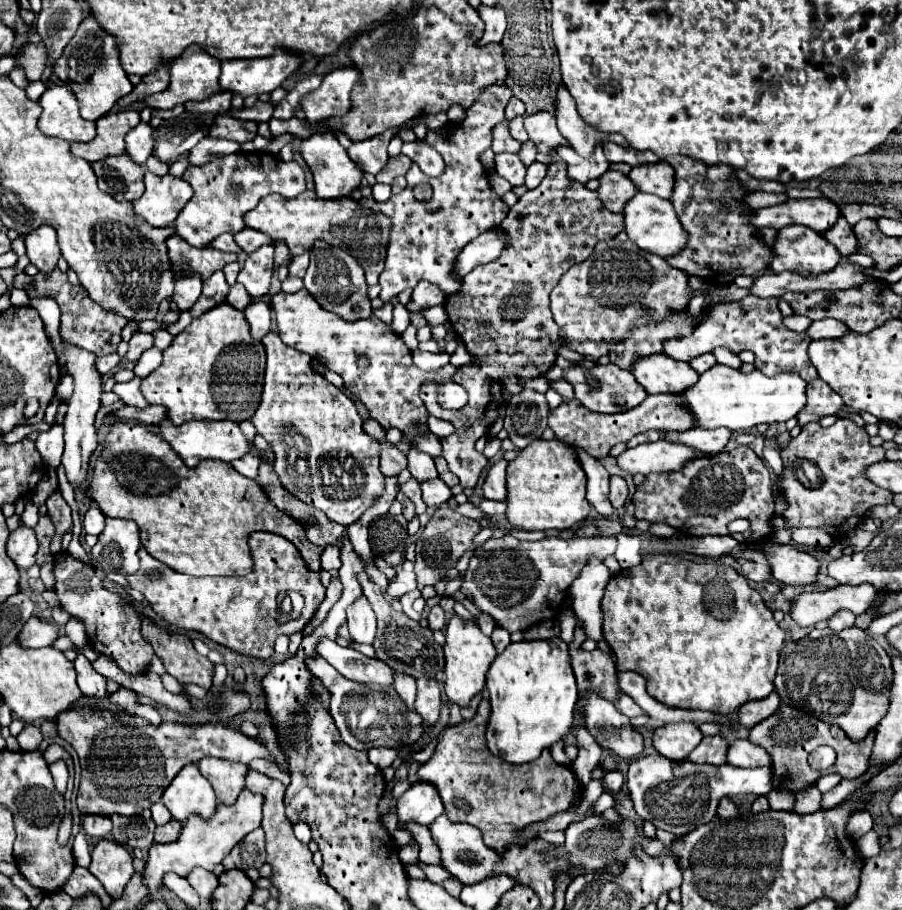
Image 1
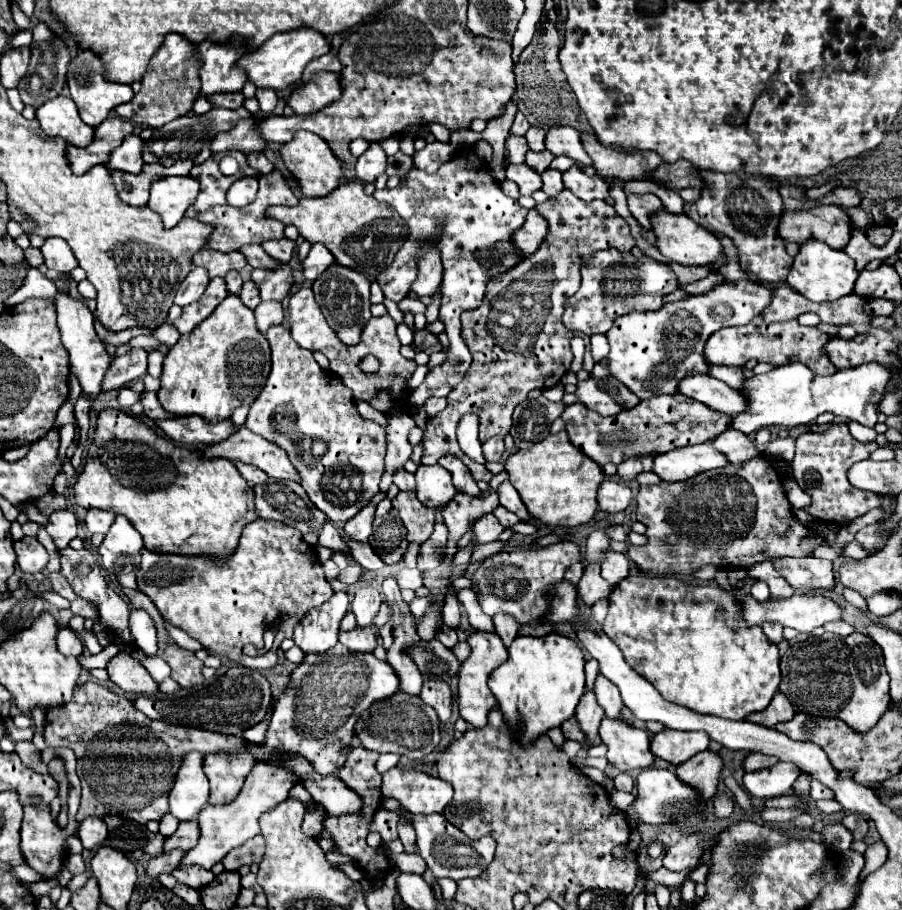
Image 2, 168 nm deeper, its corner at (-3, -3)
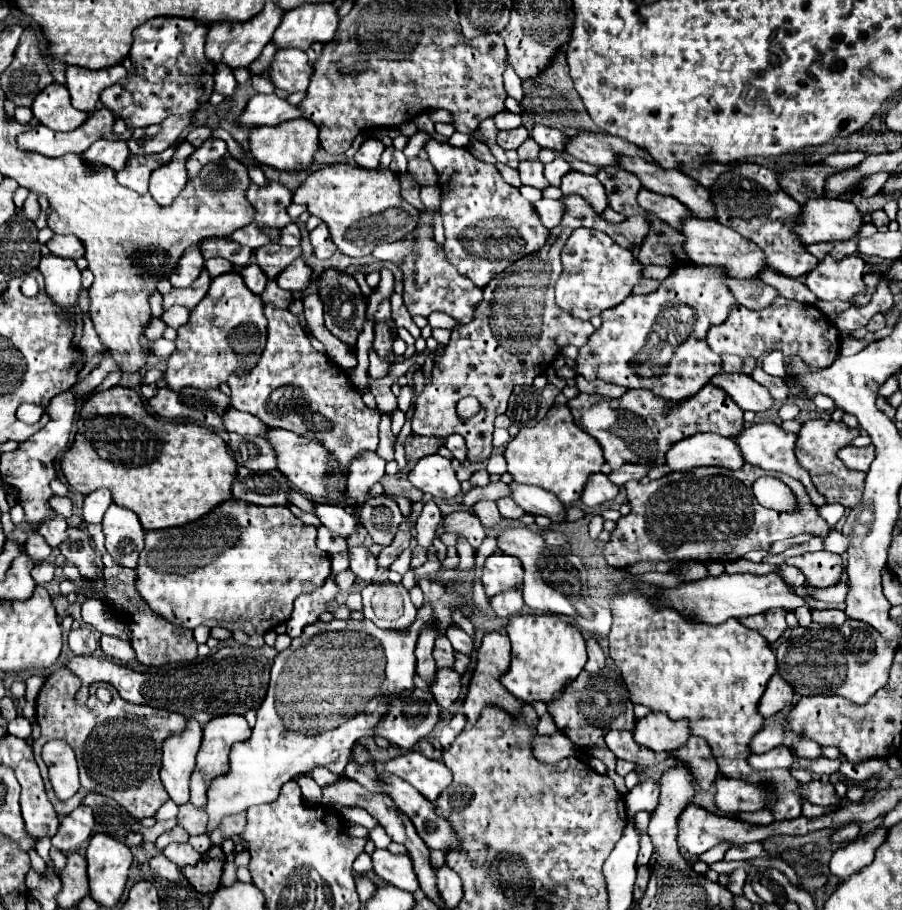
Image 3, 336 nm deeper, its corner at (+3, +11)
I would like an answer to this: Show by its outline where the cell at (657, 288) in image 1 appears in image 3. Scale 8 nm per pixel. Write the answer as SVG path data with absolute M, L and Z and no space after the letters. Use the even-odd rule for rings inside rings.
M575 230L561 252L561 260L563 274L555 286L557 306L573 318L581 320L589 320L593 316L599 316L603 310L621 304L627 296L631 296L633 286L645 278L645 266L627 248L619 246L599 230Z

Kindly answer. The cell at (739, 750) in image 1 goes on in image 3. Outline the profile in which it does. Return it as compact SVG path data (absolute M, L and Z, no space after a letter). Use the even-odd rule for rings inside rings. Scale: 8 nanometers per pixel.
M769 724L767 728L759 730L759 732L753 736L753 740L751 740L751 744L749 744L749 750L751 750L753 754L769 752L769 750L773 750L775 746L783 744L783 734L785 734L785 730L783 730L781 724Z

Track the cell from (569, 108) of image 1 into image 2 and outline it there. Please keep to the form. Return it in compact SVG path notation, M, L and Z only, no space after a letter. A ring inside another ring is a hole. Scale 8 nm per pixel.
M581 134L583 146L587 154L593 158L593 166L605 178L619 178L619 180L649 180L655 182L653 172L663 162L657 152L637 152L637 154L623 154L615 148L603 146L593 134Z

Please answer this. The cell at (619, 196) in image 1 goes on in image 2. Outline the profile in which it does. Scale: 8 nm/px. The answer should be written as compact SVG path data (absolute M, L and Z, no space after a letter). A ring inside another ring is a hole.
M631 194L627 196L627 202L629 202L631 214L645 230L651 228L651 222L649 222L651 212L659 212L659 208L663 208L663 202L655 194L641 194L641 196Z

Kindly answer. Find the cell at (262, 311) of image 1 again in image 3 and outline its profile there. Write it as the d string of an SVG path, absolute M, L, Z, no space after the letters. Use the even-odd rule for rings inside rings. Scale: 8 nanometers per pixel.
M269 280L265 290L261 292L261 300L263 300L265 306L271 304L271 306L281 310L281 308L289 308L289 304L293 300L293 294L289 290L281 290L273 280Z

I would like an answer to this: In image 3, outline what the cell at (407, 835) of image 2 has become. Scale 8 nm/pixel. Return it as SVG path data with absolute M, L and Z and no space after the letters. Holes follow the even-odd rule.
M373 758L369 762L369 766L357 766L357 762L349 762L345 768L345 776L359 782L361 786L365 786L369 792L377 792L377 794L385 794L385 786L377 782L377 774L373 770Z

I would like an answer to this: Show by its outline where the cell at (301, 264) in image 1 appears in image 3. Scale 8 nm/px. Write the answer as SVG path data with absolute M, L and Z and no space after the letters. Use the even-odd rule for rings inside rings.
M319 224L313 232L311 232L311 246L313 246L313 252L317 258L325 260L329 258L337 248L333 246L331 238L329 238L329 230L325 224Z

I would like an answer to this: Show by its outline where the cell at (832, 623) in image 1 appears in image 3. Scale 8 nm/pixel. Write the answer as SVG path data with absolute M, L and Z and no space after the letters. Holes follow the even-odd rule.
M829 608L829 610L813 610L813 622L827 624L827 626L841 626L847 620L843 610Z

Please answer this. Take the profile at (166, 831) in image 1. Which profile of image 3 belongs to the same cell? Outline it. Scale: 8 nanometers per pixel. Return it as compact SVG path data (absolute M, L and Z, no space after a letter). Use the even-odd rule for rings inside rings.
M187 802L187 804L179 806L177 824L181 828L185 828L189 834L203 834L205 826L207 826L207 814L203 808L197 808L191 802Z

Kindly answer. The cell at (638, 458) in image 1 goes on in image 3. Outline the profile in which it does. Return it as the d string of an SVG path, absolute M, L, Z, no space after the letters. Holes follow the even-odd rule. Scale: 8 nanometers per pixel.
M695 434L693 438L675 442L665 454L665 464L679 472L697 466L725 466L737 470L743 462L737 444L719 434Z

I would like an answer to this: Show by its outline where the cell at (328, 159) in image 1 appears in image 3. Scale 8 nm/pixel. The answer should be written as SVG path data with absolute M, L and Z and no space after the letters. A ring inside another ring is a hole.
M295 118L295 120L281 122L271 128L263 126L263 128L251 130L249 140L251 140L251 154L257 162L271 166L275 170L281 170L281 172L289 172L289 174L309 170L309 166L313 164L315 152L321 148L319 136L317 136L317 126L313 122L309 122L307 118Z

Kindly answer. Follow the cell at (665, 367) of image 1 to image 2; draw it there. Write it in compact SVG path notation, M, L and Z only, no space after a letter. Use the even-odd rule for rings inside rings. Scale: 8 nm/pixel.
M707 374L683 378L679 382L679 394L693 398L709 406L711 410L717 410L729 416L733 416L735 412L743 412L743 396L739 396L739 390L729 388L725 382Z

